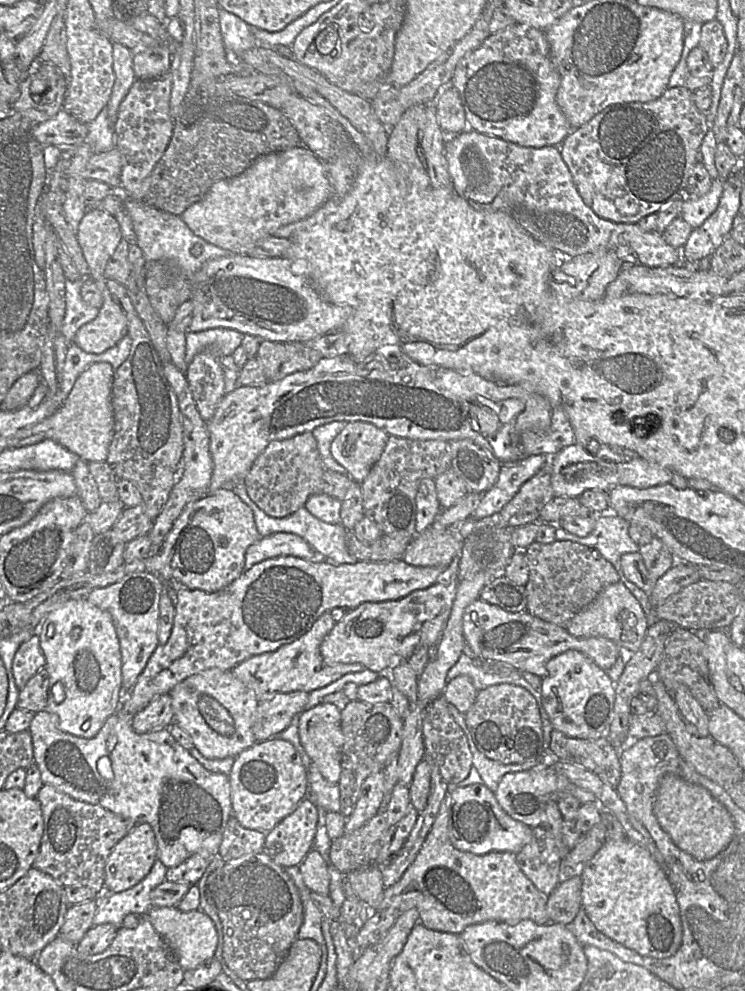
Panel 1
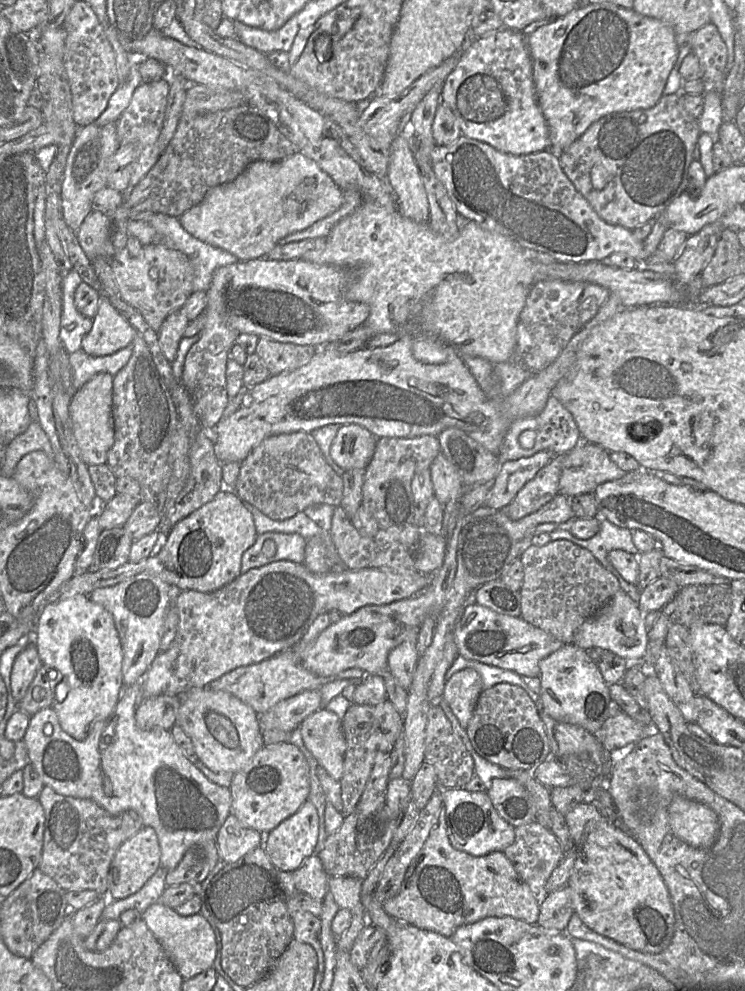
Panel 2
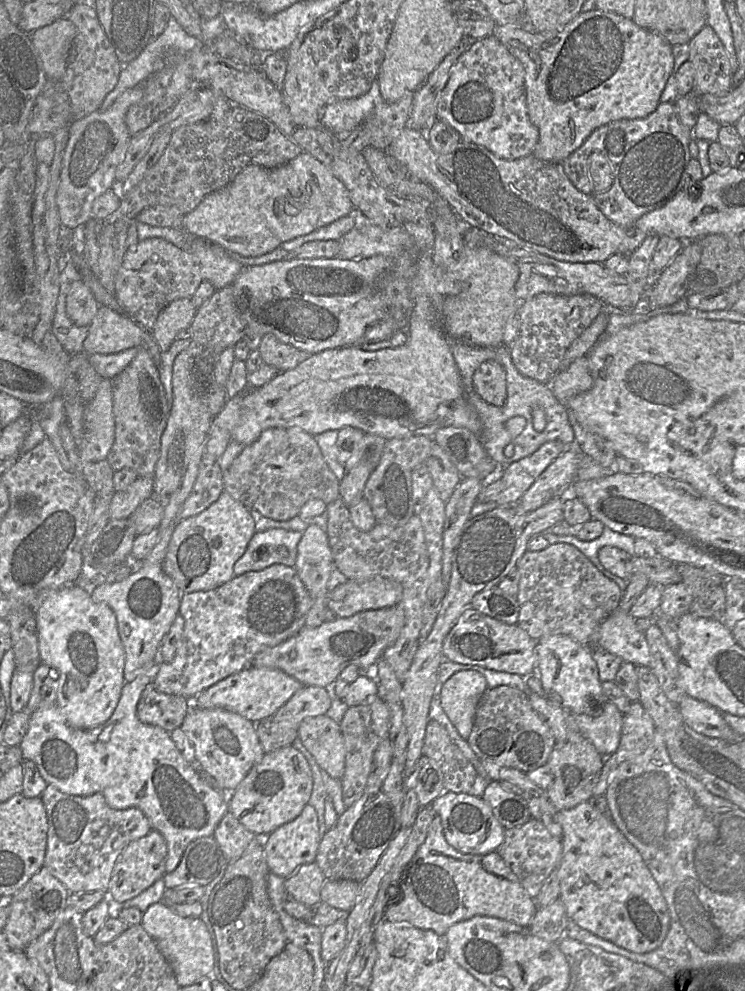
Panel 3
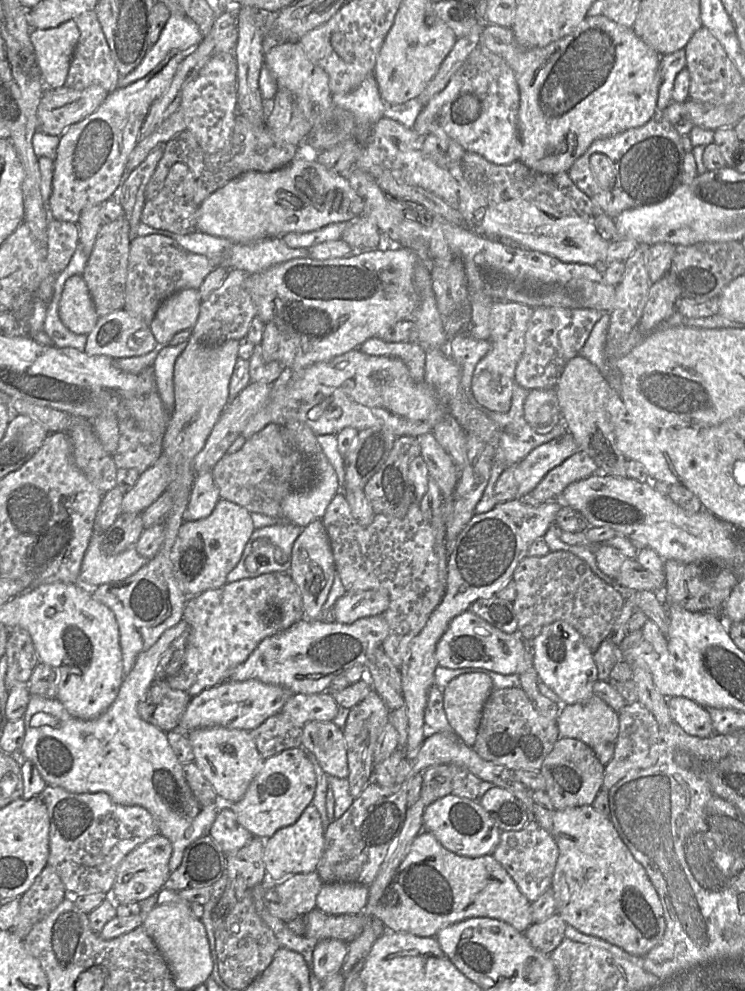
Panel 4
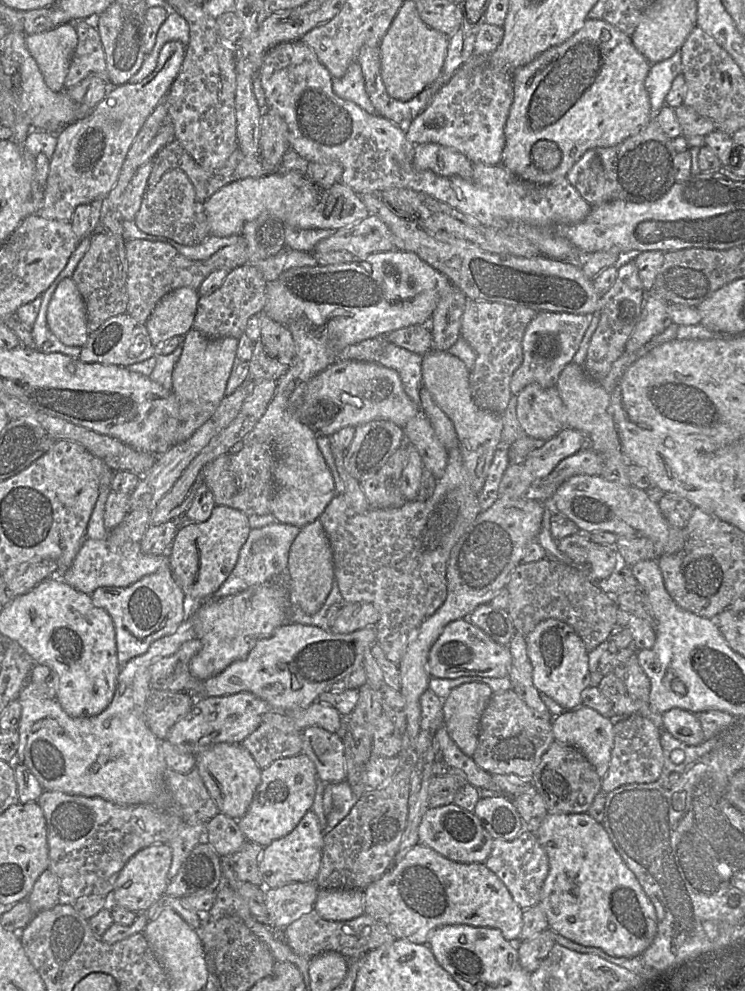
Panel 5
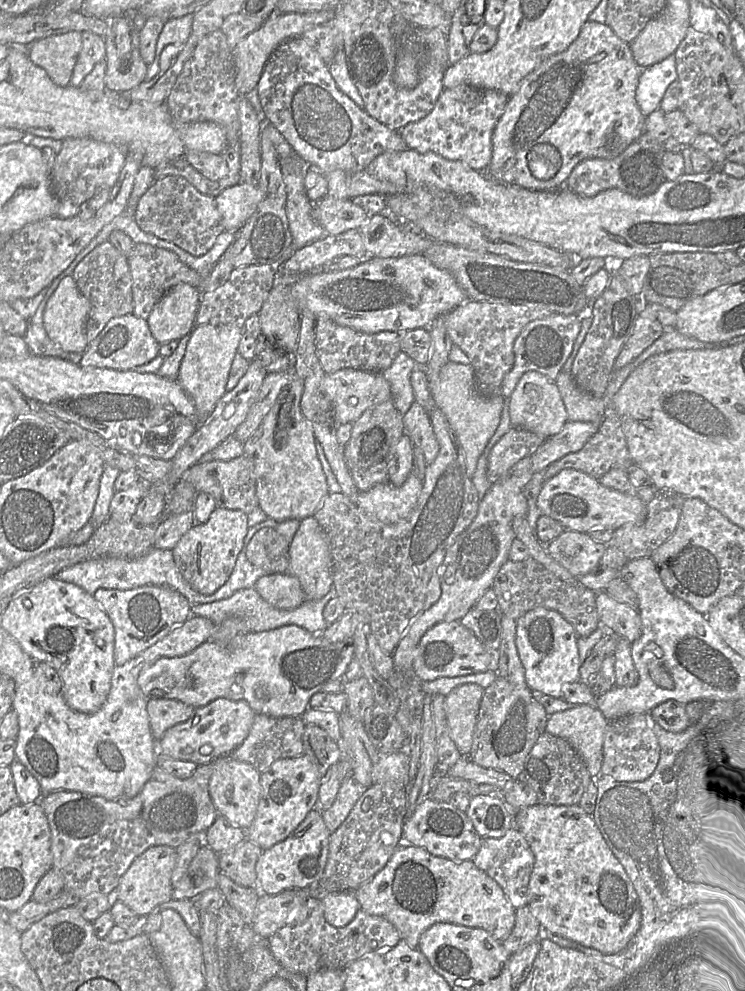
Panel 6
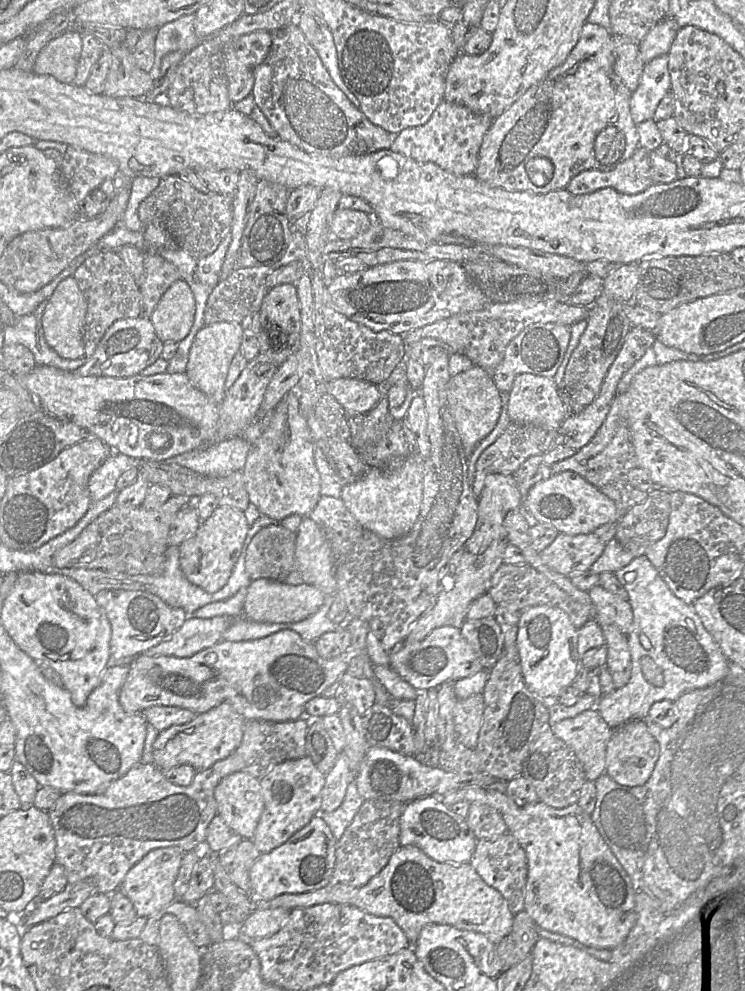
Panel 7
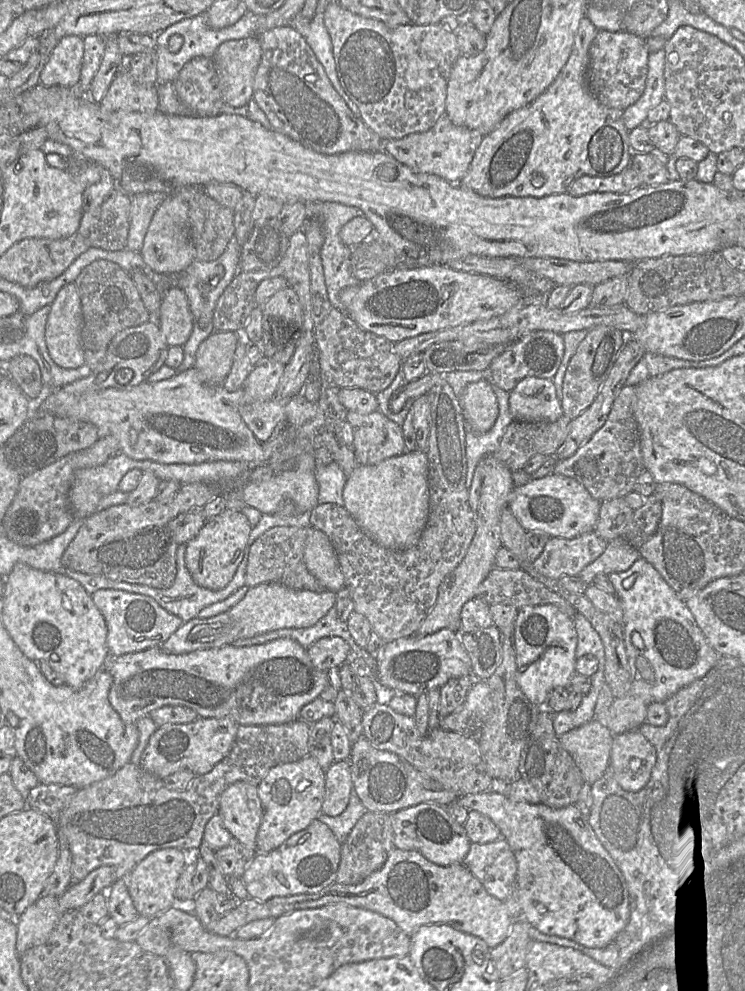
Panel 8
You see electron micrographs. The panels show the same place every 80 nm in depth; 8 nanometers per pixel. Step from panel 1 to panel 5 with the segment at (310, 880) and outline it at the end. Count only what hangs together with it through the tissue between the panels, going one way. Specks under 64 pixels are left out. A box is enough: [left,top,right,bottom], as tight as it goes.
[265,882,318,929]

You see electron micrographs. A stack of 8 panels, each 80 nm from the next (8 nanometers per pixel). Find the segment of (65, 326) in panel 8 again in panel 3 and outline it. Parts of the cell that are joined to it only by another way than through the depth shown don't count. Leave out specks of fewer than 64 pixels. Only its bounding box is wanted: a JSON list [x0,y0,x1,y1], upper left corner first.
[66,281,100,326]

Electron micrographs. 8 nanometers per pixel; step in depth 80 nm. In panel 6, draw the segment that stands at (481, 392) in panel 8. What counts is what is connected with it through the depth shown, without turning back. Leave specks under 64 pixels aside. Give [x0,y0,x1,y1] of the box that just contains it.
[431,361,504,479]

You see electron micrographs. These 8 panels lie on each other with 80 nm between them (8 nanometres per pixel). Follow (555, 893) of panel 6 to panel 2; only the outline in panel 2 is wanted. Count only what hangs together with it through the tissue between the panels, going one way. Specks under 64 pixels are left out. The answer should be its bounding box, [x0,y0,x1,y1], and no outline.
[564,803,674,954]

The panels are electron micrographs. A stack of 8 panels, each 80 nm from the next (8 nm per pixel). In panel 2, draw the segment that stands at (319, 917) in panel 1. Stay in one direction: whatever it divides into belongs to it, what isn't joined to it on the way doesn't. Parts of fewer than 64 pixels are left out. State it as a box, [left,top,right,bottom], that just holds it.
[278,871,325,974]

